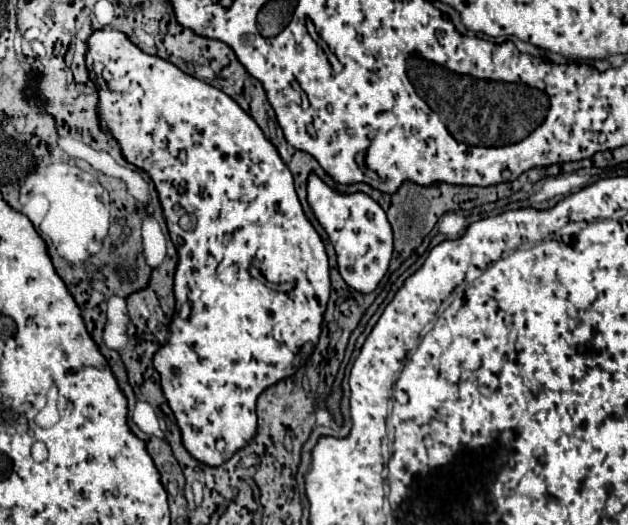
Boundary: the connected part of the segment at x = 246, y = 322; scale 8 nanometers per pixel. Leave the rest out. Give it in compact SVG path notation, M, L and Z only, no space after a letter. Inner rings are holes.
M111 27L95 29L89 35L85 65L87 65L89 77L93 77L93 81L97 85L97 91L99 91L97 113L99 113L99 119L101 119L101 129L105 129L107 133L113 133L113 139L119 143L125 161L129 161L137 169L145 171L151 177L151 181L155 183L155 189L157 189L157 195L159 195L159 201L161 201L161 207L163 207L167 229L169 229L171 241L173 241L173 245L177 249L177 255L179 255L177 269L175 269L175 301L177 301L177 305L189 303L191 315L189 315L189 319L175 317L169 323L169 341L165 341L165 345L155 353L153 367L161 375L161 389L163 389L165 399L169 401L169 407L175 415L177 427L181 431L183 447L191 453L193 459L201 461L203 465L217 467L227 457L231 457L233 453L247 447L253 441L253 437L257 435L257 399L259 399L259 393L273 387L281 379L291 377L295 373L293 361L295 361L295 355L299 353L299 349L309 341L311 343L319 341L321 321L323 321L327 301L329 301L329 293L331 293L329 263L327 263L329 259L327 259L325 247L321 243L321 237L317 235L317 231L313 229L313 225L309 223L309 219L303 213L303 207L301 207L299 197L297 197L295 187L293 187L291 171L287 169L287 165L283 163L277 149L271 145L271 141L265 139L259 125L229 95L225 95L221 89L213 87L205 81L199 81L199 79L183 73L179 67L175 67L173 63L169 63L169 61L165 61L157 55L143 53L123 31L117 31L117 29L111 29ZM187 207L191 207L191 213L195 213L195 217L197 217L197 227L193 231L183 231L179 227L179 215L187 215ZM251 267L257 267L263 273L263 277L273 285L285 285L285 283L291 285L291 291L289 293L275 291L275 289L267 287L265 283L261 283L259 279L253 279L251 271L249 271ZM217 439L225 439L225 443L227 443L225 455L217 453L217 449L215 449Z

